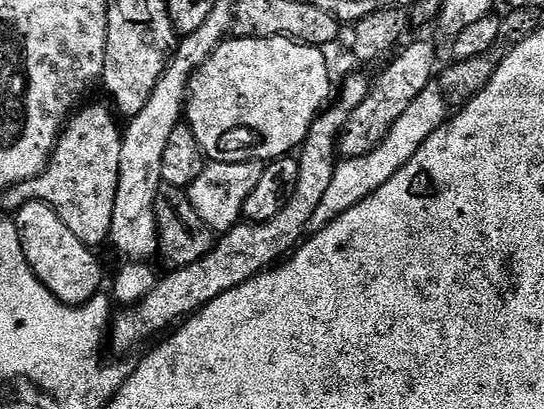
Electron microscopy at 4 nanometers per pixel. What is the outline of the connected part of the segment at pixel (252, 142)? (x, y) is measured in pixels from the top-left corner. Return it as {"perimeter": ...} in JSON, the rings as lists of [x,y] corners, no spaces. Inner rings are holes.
{"perimeter":[[[238,36],[237,38],[227,38],[219,44],[218,48],[212,53],[202,67],[191,77],[188,85],[188,103],[184,108],[184,116],[190,119],[190,128],[194,131],[193,143],[199,144],[203,152],[213,163],[220,162],[248,162],[256,160],[259,162],[273,162],[279,158],[289,157],[290,151],[301,149],[306,143],[306,136],[310,133],[310,128],[314,121],[318,119],[320,113],[327,107],[326,99],[330,96],[330,64],[326,61],[326,56],[321,47],[313,44],[303,44],[300,40],[292,40],[289,36]],[[228,130],[238,132],[242,138],[242,146],[230,148],[226,145]]]}

